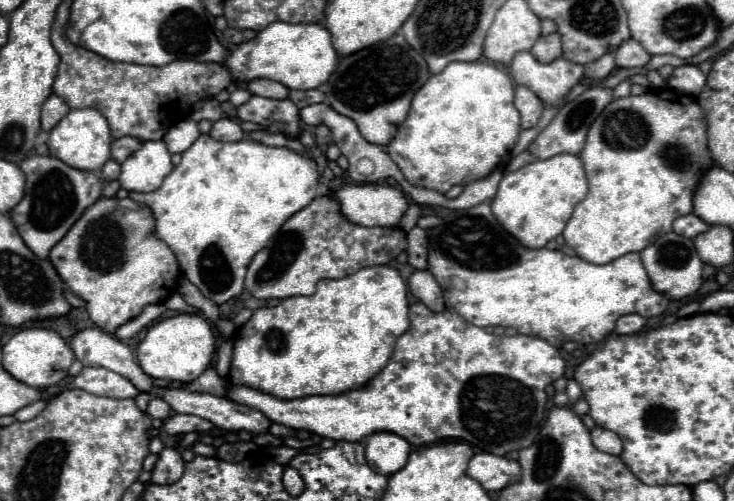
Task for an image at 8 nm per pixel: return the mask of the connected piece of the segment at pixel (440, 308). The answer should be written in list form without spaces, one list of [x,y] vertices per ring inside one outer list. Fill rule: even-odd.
[[[428,270],[414,272],[408,278],[408,288],[410,288],[412,296],[416,296],[422,304],[426,304],[432,312],[444,312],[446,310],[442,288],[438,286],[438,282],[434,280],[434,276]]]

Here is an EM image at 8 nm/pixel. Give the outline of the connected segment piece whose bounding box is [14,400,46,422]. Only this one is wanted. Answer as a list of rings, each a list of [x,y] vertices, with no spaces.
[[[36,400],[34,404],[28,404],[26,408],[22,408],[22,410],[18,410],[16,414],[14,414],[14,418],[16,420],[32,420],[34,416],[38,416],[42,410],[44,410],[44,406],[46,406],[46,400]]]

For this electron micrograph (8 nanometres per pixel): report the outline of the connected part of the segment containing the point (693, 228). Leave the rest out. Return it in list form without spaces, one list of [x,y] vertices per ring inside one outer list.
[[[686,214],[686,216],[676,218],[674,224],[672,224],[672,228],[674,228],[674,232],[678,232],[680,236],[694,238],[694,236],[706,232],[706,228],[710,228],[710,226],[708,226],[704,220],[700,220],[698,216],[694,216],[694,214]]]

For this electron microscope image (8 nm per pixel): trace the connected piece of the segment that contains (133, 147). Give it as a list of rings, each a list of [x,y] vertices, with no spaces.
[[[124,136],[124,138],[118,138],[112,142],[112,160],[116,160],[118,164],[122,164],[132,152],[136,152],[140,148],[140,142],[130,138],[130,136]]]

